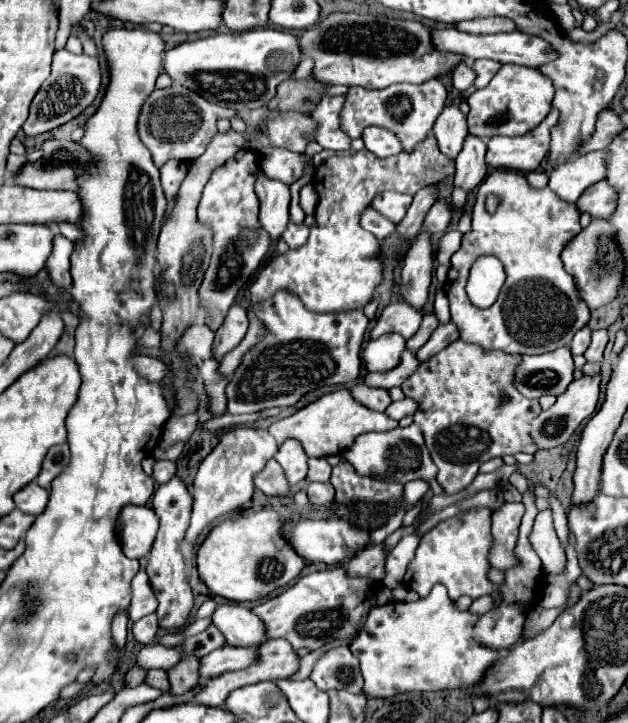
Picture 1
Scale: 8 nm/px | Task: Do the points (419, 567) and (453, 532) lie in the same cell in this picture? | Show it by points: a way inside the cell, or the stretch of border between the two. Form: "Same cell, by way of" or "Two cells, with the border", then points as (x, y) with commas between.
Same cell, by way of (433, 557)

